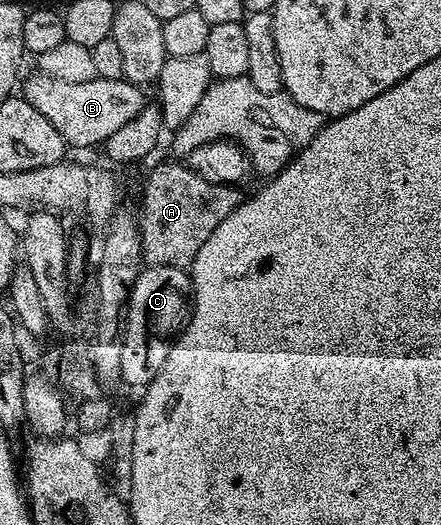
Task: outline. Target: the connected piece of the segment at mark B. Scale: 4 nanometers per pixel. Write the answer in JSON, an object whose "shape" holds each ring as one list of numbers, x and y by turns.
{"shape":[[33,73,25,83,23,98,51,125,55,125,55,133,63,137,70,148,97,147,100,148,118,130,127,125,147,105,147,99,140,86,130,83,128,79,99,79,82,81,80,85,71,85,71,81,55,81,55,77]]}

